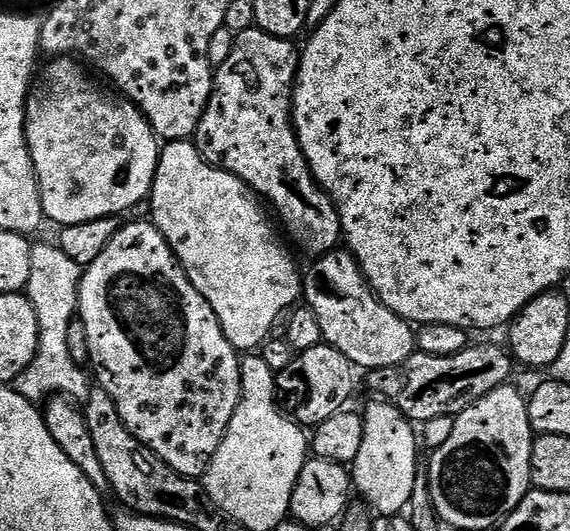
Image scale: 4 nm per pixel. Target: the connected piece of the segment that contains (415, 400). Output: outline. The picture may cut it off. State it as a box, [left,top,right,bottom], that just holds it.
[396,344,516,424]

